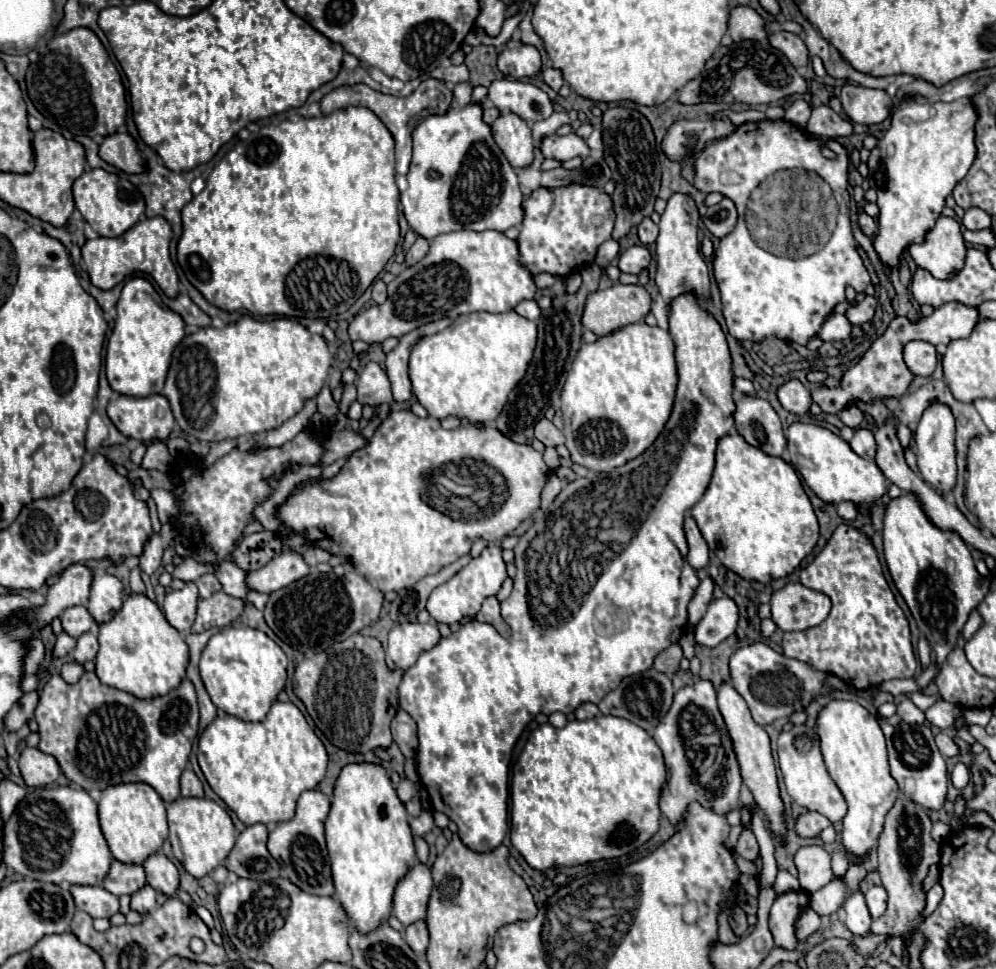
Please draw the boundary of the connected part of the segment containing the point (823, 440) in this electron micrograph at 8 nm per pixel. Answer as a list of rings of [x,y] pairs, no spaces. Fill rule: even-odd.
[[[793,422],[787,428],[787,442],[793,468],[801,474],[803,482],[823,500],[823,502],[843,502],[851,500],[857,508],[865,508],[879,500],[885,492],[885,476],[877,464],[859,458],[847,440],[833,434],[831,430],[815,424]]]

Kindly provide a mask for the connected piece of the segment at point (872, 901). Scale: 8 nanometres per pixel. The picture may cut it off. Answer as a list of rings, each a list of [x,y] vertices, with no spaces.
[[[873,886],[865,892],[865,902],[869,906],[871,918],[879,918],[887,908],[887,892],[883,890],[883,886]]]

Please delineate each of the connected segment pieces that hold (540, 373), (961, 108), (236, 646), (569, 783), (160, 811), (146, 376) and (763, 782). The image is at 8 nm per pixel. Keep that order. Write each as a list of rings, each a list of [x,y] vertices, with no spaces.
[[[595,262],[583,264],[581,268],[583,268],[581,270],[583,284],[577,290],[577,294],[573,294],[571,298],[555,298],[551,308],[541,312],[541,316],[537,320],[539,338],[537,338],[535,356],[527,368],[525,378],[521,380],[521,384],[517,384],[511,390],[509,402],[505,404],[505,408],[501,410],[501,414],[495,420],[497,430],[517,444],[531,444],[535,422],[539,422],[545,416],[545,410],[551,404],[551,392],[563,384],[565,370],[571,368],[571,362],[573,362],[573,358],[581,346],[583,302],[585,302],[587,294],[591,294],[599,288],[599,282],[601,282],[601,268]]]
[[[905,96],[899,108],[891,116],[889,130],[879,138],[877,146],[871,150],[869,166],[869,184],[877,192],[879,212],[879,232],[875,236],[875,250],[883,264],[897,266],[901,254],[911,242],[923,242],[923,234],[935,224],[935,218],[941,216],[945,198],[953,192],[955,184],[967,174],[975,160],[975,122],[979,120],[977,110],[973,108],[971,96],[957,98],[953,102],[917,102],[917,96]]]
[[[235,626],[217,632],[201,654],[201,678],[213,704],[247,722],[261,722],[287,682],[285,652],[261,630]]]
[[[597,714],[591,720],[571,720],[563,728],[537,726],[512,768],[510,784],[511,844],[535,870],[579,866],[619,858],[643,846],[659,830],[659,798],[665,784],[663,754],[655,740],[633,722]]]
[[[143,782],[115,784],[105,788],[99,800],[99,820],[113,858],[121,862],[141,864],[147,856],[159,852],[167,838],[165,802],[149,784]]]
[[[131,278],[117,302],[117,320],[107,342],[105,370],[111,388],[119,394],[145,398],[161,394],[175,346],[183,340],[183,318],[167,308],[147,278]]]
[[[723,682],[717,688],[717,704],[719,704],[719,710],[725,718],[731,740],[735,742],[735,754],[739,758],[739,768],[741,768],[741,774],[743,774],[743,782],[751,790],[753,800],[761,806],[767,820],[771,822],[771,832],[783,836],[783,832],[785,832],[783,802],[781,802],[781,796],[779,796],[779,786],[777,786],[777,774],[775,774],[775,764],[773,764],[773,756],[771,756],[769,736],[759,724],[755,724],[743,696],[729,682]]]

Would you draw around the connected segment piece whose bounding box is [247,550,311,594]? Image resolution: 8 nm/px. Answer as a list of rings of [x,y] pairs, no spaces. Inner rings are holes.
[[[281,552],[279,556],[275,556],[267,566],[255,570],[255,572],[249,572],[247,576],[247,586],[259,590],[259,592],[275,592],[275,590],[281,590],[285,586],[289,586],[291,582],[303,578],[309,574],[309,566],[307,562],[303,560],[301,554],[297,552]]]

